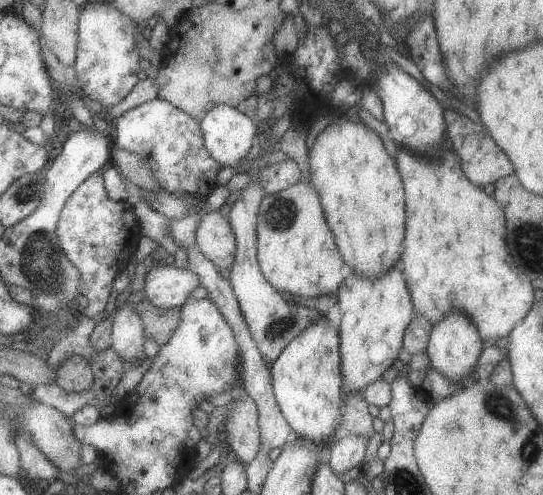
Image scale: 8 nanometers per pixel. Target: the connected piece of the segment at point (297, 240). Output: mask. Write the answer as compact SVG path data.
M304 182L294 183L278 193L266 194L256 215L256 256L262 276L276 292L286 291L291 295L316 297L335 293L342 287L346 275L342 255L334 243L334 235L328 229L322 207L314 187Z

